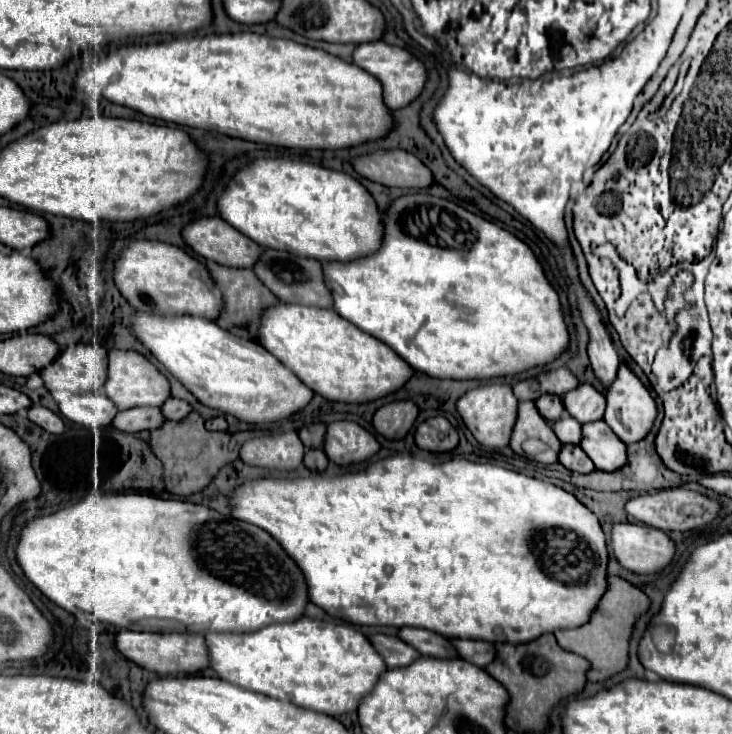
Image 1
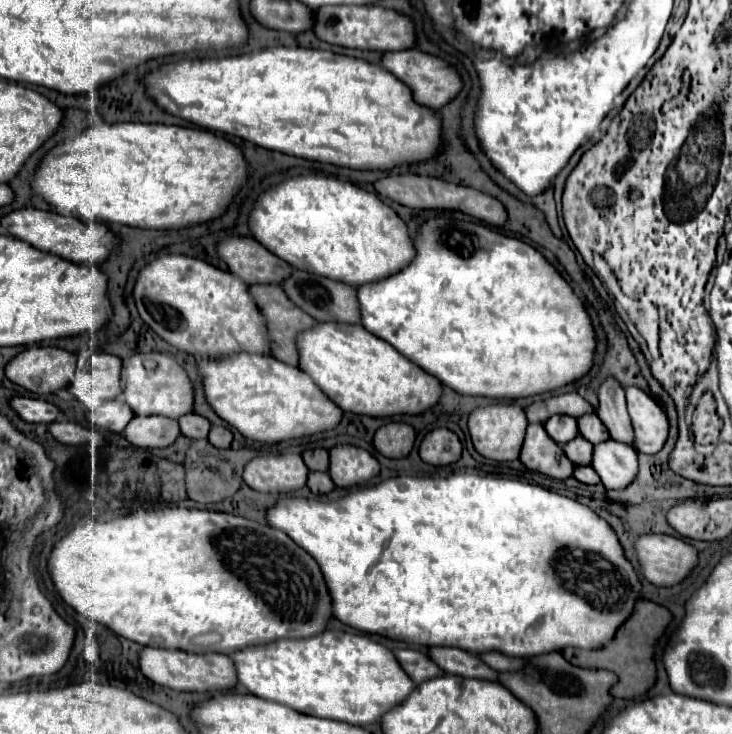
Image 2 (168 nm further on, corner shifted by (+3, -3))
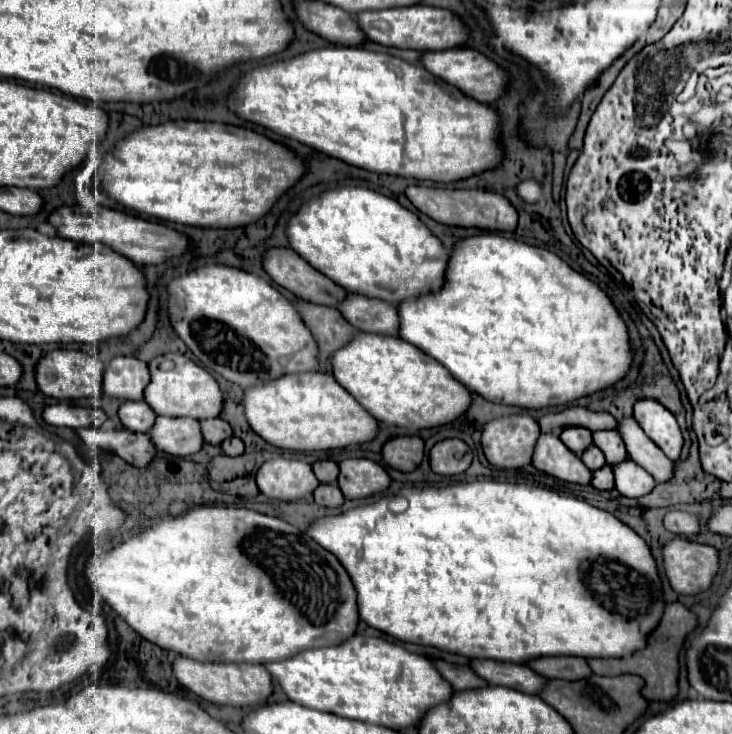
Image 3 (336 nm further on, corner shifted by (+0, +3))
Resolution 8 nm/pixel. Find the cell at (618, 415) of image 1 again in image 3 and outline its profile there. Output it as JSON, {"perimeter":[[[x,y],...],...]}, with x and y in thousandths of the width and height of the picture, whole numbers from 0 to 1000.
{"perimeter":[[[874,542],[866,550],[866,569],[880,583],[883,594],[915,624],[929,624],[932,613],[932,589],[923,578],[923,569],[913,556],[891,542]]]}

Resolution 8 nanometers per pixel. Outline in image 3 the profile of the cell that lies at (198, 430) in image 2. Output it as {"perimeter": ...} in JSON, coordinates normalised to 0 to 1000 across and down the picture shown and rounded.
{"perimeter":[[[281,569],[273,575],[273,583],[279,599],[287,605],[301,605],[306,597],[311,597],[311,591],[317,591],[314,578],[306,575],[303,569]]]}

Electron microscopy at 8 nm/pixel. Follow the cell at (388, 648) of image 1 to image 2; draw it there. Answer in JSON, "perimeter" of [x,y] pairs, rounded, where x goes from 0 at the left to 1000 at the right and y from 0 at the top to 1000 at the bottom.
{"perimeter":[[[537,886],[537,888],[551,913],[564,924],[567,932],[578,932],[581,926],[608,921],[608,916],[583,891],[572,886]]]}

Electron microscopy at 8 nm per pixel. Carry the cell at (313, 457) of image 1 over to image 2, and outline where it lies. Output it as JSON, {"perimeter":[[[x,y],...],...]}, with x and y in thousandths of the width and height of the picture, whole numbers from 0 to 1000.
{"perimeter":[[[422,643],[419,662],[428,673],[449,673],[458,665],[455,654],[444,643]]]}

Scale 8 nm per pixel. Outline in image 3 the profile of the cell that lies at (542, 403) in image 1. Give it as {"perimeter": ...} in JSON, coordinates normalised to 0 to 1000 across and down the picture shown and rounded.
{"perimeter":[[[773,580],[768,589],[765,589],[765,599],[784,616],[784,619],[792,619],[798,616],[806,605],[809,605],[809,589],[803,583],[795,583],[795,580]]]}

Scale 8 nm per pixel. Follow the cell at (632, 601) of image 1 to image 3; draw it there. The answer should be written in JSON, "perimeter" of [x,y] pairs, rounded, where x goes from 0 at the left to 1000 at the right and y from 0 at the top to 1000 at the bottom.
{"perimeter":[[[929,820],[910,823],[902,850],[885,864],[885,877],[874,886],[869,886],[858,896],[801,896],[806,902],[806,910],[811,918],[820,921],[844,921],[844,918],[872,918],[880,926],[877,948],[883,954],[907,954],[915,956],[926,943],[926,891],[934,875],[934,866],[951,853],[951,839],[934,828]]]}

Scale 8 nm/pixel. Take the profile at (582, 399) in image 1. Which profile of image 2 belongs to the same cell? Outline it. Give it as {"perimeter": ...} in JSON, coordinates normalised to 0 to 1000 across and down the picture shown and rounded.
{"perimeter":[[[810,564],[796,567],[796,569],[791,572],[791,589],[794,589],[794,594],[796,594],[802,602],[807,602],[810,608],[813,608],[813,605],[821,605],[821,599],[829,599],[829,597],[832,597],[832,589],[829,589],[827,578],[824,578],[816,567],[810,567]]]}

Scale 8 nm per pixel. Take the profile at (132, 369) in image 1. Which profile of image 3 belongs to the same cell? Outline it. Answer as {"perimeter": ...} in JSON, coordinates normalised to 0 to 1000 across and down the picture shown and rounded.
{"perimeter":[[[254,485],[235,488],[238,499],[232,504],[219,504],[216,496],[221,488],[210,488],[202,493],[205,504],[205,520],[197,529],[197,548],[213,561],[213,564],[230,564],[230,567],[260,567],[268,572],[292,569],[301,564],[303,556],[303,534],[295,523],[295,518],[270,496],[257,490]]]}

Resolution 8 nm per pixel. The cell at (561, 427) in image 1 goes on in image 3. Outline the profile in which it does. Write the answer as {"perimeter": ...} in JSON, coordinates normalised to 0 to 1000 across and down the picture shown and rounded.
{"perimeter":[[[806,608],[803,613],[798,613],[798,616],[792,619],[792,627],[795,627],[806,640],[817,640],[817,638],[822,638],[822,635],[828,632],[828,624],[822,621],[822,613],[814,610],[814,608]]]}

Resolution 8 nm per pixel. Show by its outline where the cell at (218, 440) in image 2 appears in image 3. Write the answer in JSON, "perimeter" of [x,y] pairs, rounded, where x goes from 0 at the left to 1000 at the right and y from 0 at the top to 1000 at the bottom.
{"perimeter":[[[325,594],[309,597],[301,608],[303,608],[303,613],[306,613],[311,621],[325,621],[325,619],[333,616],[333,605],[331,605],[331,599],[328,599]]]}

